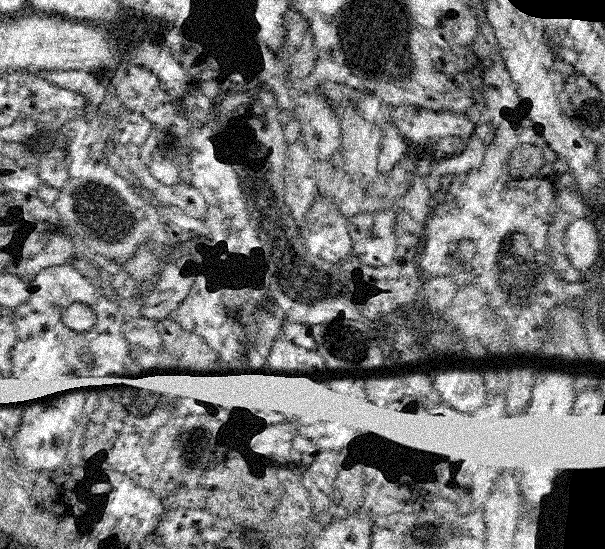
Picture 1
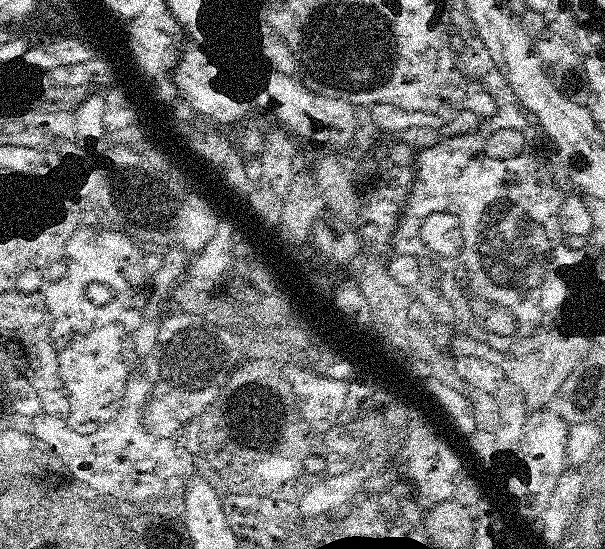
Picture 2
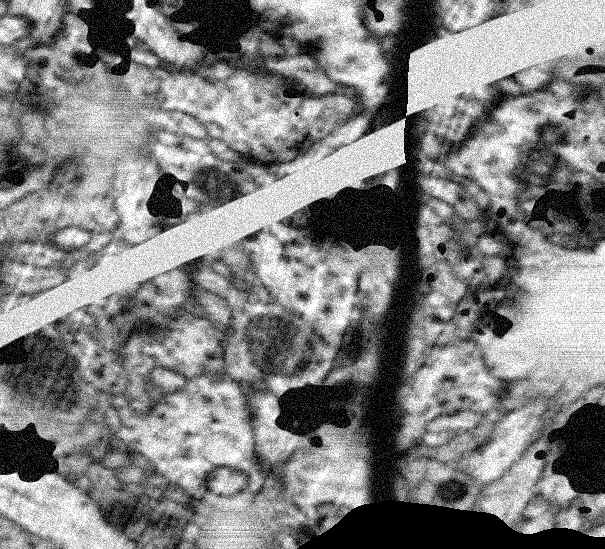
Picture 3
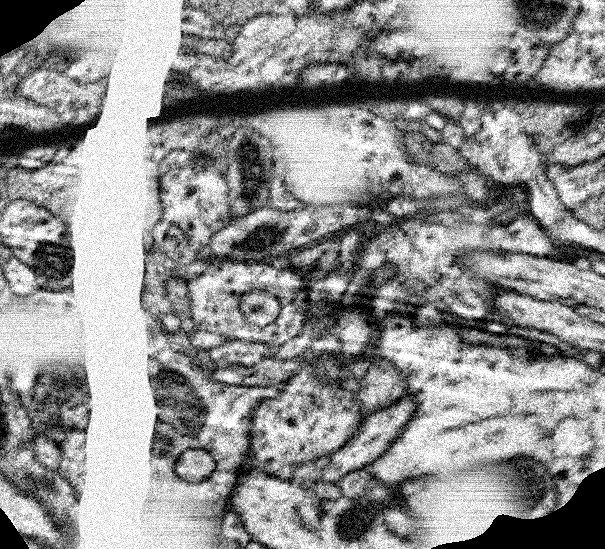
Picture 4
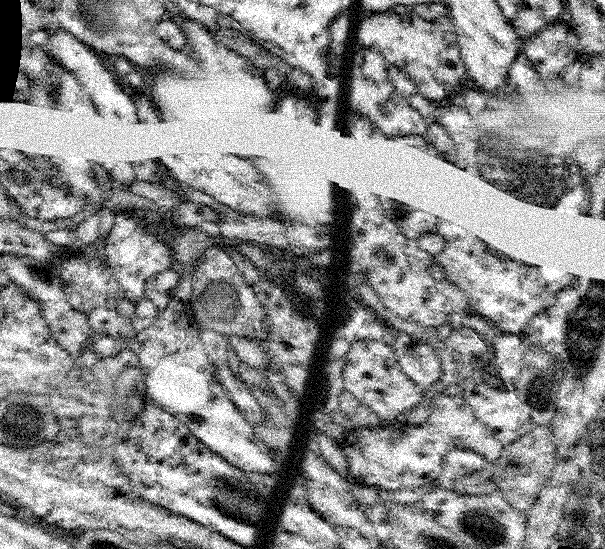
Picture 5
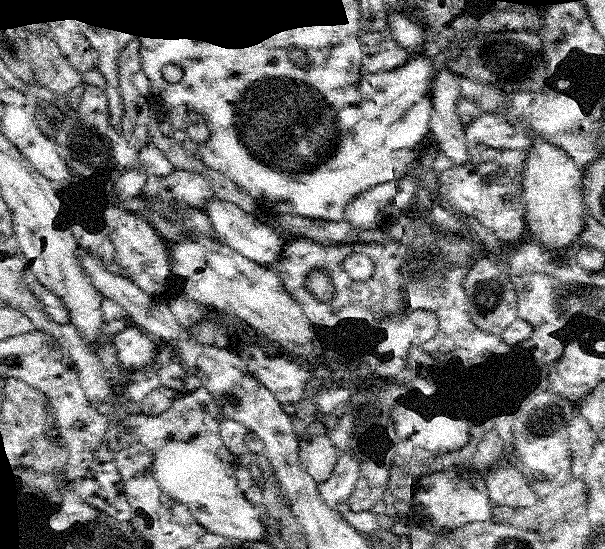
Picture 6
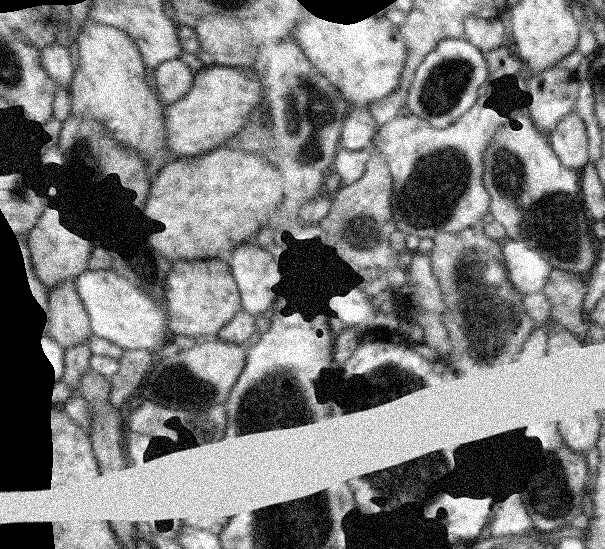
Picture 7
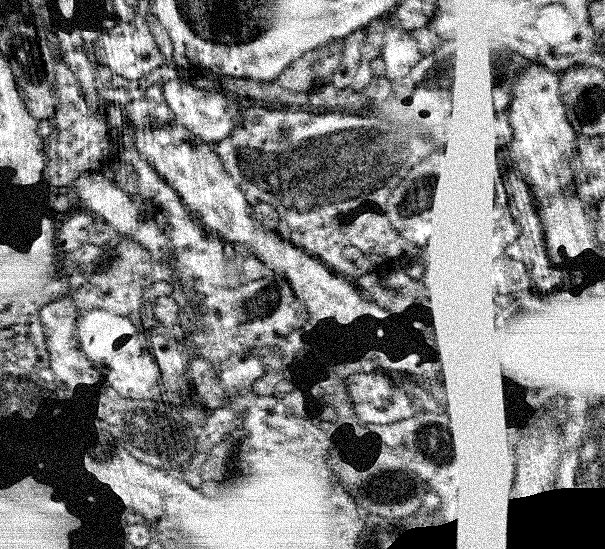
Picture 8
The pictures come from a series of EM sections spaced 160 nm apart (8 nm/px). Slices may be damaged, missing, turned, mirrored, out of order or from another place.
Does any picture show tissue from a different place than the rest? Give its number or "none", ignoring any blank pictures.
7

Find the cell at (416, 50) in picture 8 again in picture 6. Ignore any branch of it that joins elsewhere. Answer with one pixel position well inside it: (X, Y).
(450, 134)

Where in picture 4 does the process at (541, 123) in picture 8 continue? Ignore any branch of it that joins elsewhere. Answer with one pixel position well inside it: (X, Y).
(343, 540)

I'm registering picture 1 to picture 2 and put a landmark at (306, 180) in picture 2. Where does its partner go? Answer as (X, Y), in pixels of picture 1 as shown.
(336, 179)

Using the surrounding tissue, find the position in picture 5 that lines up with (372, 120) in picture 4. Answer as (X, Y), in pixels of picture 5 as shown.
(249, 351)

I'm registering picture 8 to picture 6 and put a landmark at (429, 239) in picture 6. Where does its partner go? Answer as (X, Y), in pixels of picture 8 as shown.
(361, 137)

